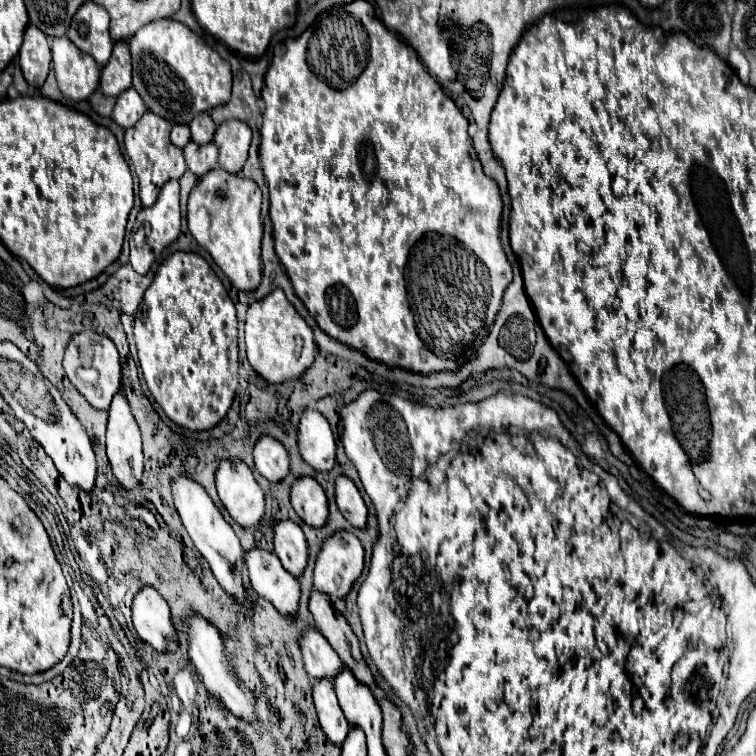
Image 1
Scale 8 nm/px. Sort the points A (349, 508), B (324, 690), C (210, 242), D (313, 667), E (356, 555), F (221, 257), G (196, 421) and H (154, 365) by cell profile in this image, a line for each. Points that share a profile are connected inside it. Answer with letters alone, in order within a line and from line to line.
A
B
C F
D
E
G H

